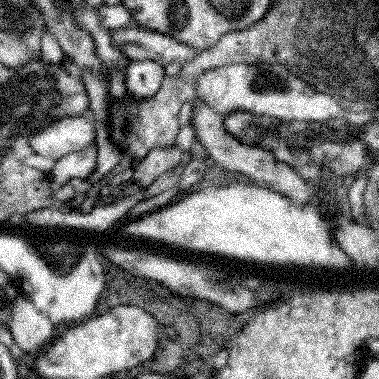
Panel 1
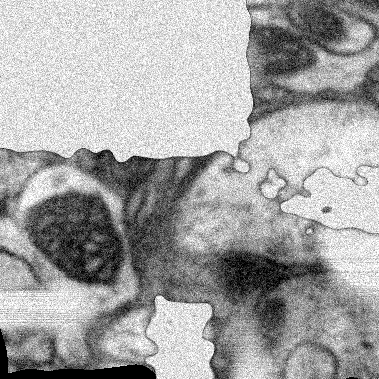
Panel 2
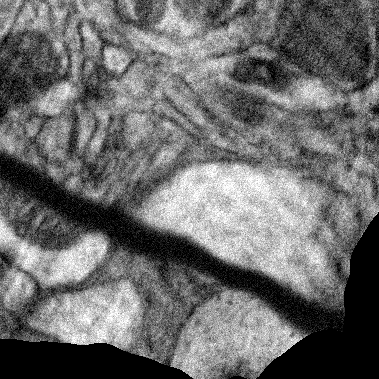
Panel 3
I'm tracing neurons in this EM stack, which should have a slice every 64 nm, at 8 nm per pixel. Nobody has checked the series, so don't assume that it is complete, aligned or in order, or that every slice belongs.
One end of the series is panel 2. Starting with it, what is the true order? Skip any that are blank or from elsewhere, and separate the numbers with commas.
2, 3, 1

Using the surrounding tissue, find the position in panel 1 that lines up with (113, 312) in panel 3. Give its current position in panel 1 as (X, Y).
(126, 329)

